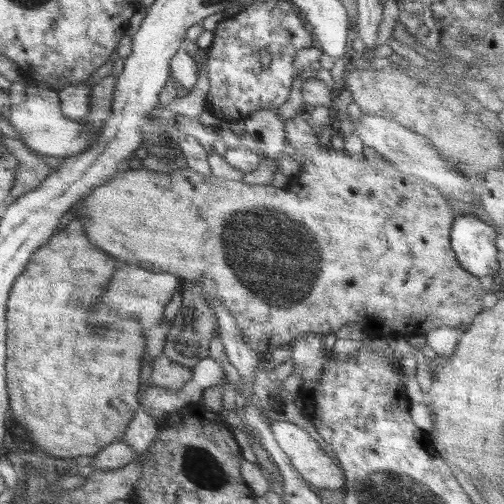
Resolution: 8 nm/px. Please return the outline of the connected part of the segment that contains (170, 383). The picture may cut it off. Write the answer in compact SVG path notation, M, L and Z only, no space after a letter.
M166 355L154 358L150 382L172 392L180 390L192 379L191 369L170 360Z

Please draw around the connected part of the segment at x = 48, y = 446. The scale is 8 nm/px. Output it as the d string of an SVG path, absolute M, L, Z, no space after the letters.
M73 220L64 229L56 232L50 241L46 243L42 248L34 251L34 254L30 255L30 260L24 269L24 272L16 278L15 284L12 286L10 295L8 296L6 304L6 320L8 320L7 332L6 332L6 384L8 384L8 392L10 392L10 408L14 412L14 418L26 426L26 432L30 434L30 438L40 446L42 452L48 452L52 456L58 456L58 458L66 459L68 456L74 459L74 456L93 456L97 452L100 452L105 446L112 444L116 440L120 440L125 436L125 431L130 424L130 420L134 418L137 408L140 406L140 370L142 368L141 361L144 356L145 349L145 335L143 329L138 320L134 318L128 318L122 320L120 324L112 324L110 330L104 330L100 334L94 334L94 332L88 332L88 306L98 298L102 296L102 292L107 289L110 283L110 279L114 276L114 271L121 264L110 253L106 253L101 248L94 246L90 240L86 237L86 232L82 222L80 220Z

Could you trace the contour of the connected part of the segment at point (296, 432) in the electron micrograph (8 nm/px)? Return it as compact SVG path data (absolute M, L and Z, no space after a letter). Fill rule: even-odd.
M291 422L271 423L276 442L305 481L326 493L340 490L345 485L343 470L332 461L332 457L326 455L308 432Z

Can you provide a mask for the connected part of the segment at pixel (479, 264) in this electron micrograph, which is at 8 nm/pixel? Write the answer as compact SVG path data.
M465 215L453 223L450 246L466 272L487 281L499 274L496 236L490 223L474 215Z

